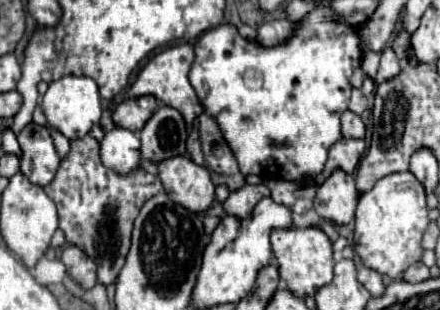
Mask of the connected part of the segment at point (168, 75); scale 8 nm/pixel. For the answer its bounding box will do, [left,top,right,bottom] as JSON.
[129,44,201,126]

